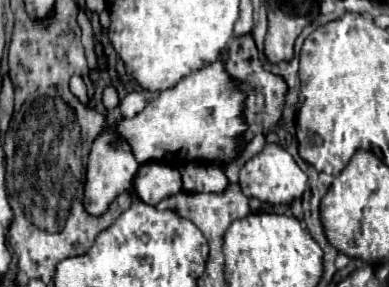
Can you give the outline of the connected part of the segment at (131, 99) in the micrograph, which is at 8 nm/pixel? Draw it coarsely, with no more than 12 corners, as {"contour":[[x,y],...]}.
{"contour":[[130,92],[120,102],[124,118],[132,118],[146,106],[140,92]]}

